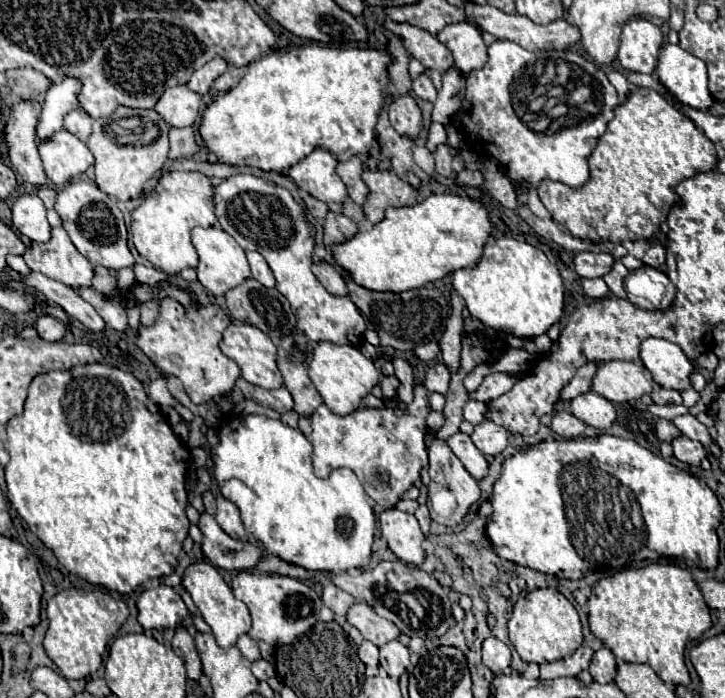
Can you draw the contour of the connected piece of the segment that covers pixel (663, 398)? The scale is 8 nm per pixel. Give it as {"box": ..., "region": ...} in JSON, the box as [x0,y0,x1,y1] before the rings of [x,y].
{"box":[651,385,681,405],"region":[[[655,385],[653,393],[651,393],[651,399],[657,405],[679,405],[681,403],[681,393],[673,391],[673,389],[665,389],[661,385]]]}

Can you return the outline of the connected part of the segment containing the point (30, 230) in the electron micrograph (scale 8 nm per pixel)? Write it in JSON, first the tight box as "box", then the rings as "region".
{"box":[11,195,51,243],"region":[[[37,195],[17,197],[11,211],[13,211],[13,225],[21,235],[27,235],[29,239],[39,243],[51,239],[51,225],[47,221],[47,211]]]}

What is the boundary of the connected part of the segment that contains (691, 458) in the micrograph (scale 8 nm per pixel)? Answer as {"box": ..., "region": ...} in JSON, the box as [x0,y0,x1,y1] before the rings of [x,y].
{"box":[671,435,707,465],"region":[[[685,435],[677,437],[671,445],[673,445],[673,455],[679,461],[687,463],[687,465],[699,465],[705,459],[705,455],[707,455],[705,449],[703,449],[703,445],[699,441],[691,441]]]}

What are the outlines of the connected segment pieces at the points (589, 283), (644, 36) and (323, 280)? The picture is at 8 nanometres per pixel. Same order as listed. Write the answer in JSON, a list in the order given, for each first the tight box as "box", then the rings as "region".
[{"box":[583,279,609,299],"region":[[[583,279],[583,293],[591,299],[603,299],[609,295],[609,289],[603,279]]]},{"box":[619,19,663,73],"region":[[[631,19],[623,25],[619,63],[627,71],[653,73],[657,65],[657,55],[663,45],[663,33],[657,25],[647,19]]]},{"box":[313,261,347,295],"region":[[[319,261],[313,265],[313,273],[319,279],[319,283],[331,293],[331,295],[347,295],[347,285],[341,277],[341,273],[327,261]]]}]

